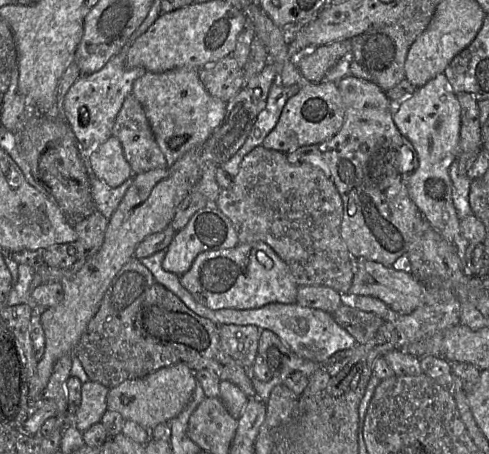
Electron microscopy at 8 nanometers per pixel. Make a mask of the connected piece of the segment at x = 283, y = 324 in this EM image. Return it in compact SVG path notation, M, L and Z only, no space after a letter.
M162 250L140 261L152 273L159 284L178 296L190 310L201 317L211 320L218 326L226 324L254 325L259 329L270 330L298 356L319 364L326 362L339 351L353 348L357 343L355 338L334 320L332 314L323 310L304 307L297 303L284 304L275 302L252 309L210 309L196 301L192 294L181 285L180 276L163 269L162 262L165 255L166 250Z

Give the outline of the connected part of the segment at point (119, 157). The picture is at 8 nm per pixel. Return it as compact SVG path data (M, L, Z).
M114 136L89 153L89 164L95 176L113 188L120 186L133 175L122 144Z

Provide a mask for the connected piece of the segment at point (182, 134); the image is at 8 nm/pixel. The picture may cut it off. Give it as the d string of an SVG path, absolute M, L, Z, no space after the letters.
M177 68L163 73L146 71L144 76L135 80L132 94L143 107L168 166L203 145L226 115L226 102L208 93L197 69Z

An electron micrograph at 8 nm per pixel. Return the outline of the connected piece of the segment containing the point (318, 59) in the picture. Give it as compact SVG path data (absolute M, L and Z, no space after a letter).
M345 39L306 51L295 59L295 65L304 78L318 83L341 58L350 56L350 53L351 40Z

